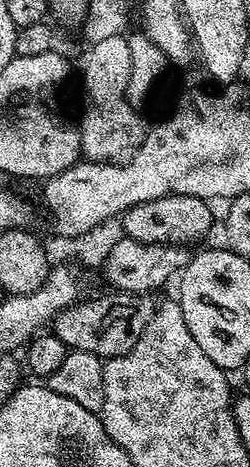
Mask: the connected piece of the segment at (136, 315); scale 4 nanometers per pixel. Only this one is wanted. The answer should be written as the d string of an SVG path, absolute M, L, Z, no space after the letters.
M111 291L108 294L108 297L95 297L92 301L85 299L70 305L53 318L53 334L67 345L68 350L89 351L89 355L104 359L133 351L137 339L141 339L141 331L145 331L157 308L156 302L151 302L150 296L137 293Z

